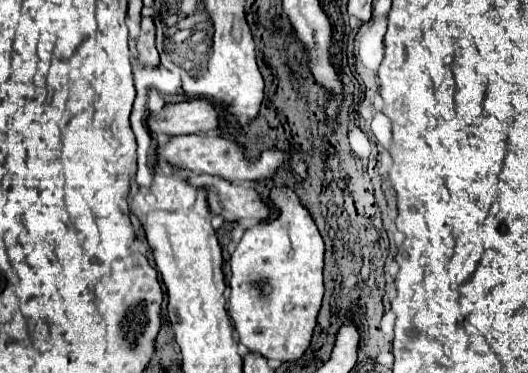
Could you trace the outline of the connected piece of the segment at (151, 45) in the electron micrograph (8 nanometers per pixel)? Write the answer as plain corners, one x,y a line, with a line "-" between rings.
142,17
140,37
138,37
138,53
140,53
140,61
146,65
156,67
160,63
160,57
156,51
156,27
154,27
152,17

